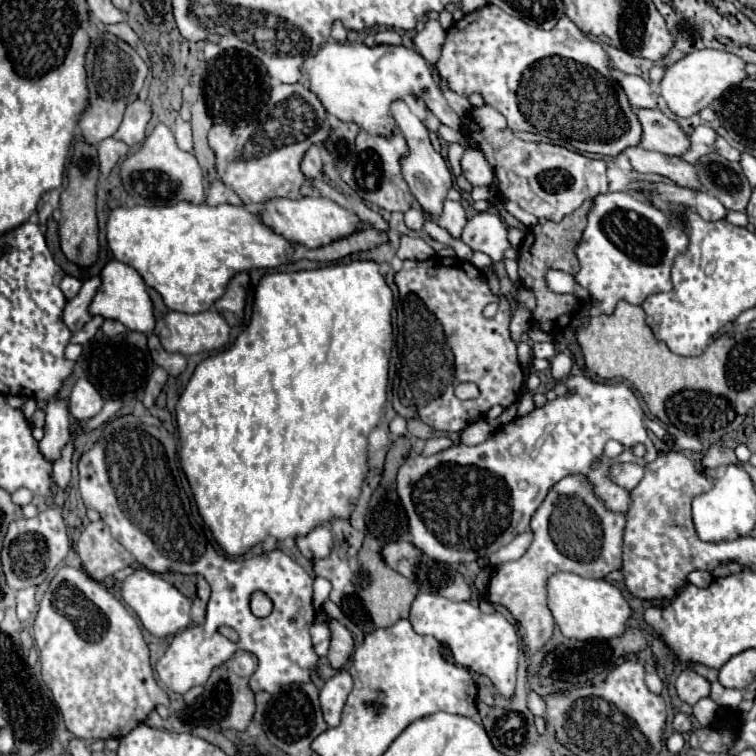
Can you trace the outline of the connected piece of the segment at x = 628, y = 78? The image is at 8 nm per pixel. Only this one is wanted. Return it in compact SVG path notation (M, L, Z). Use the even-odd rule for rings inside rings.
M625 75L619 79L619 85L625 89L629 101L633 107L637 109L657 109L657 103L659 103L659 95L651 89L651 85L637 77L637 75Z

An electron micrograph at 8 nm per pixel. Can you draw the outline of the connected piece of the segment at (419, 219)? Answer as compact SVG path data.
M409 209L405 213L405 225L409 229L413 229L413 231L421 231L423 221L425 221L425 217L423 217L423 211L421 209Z

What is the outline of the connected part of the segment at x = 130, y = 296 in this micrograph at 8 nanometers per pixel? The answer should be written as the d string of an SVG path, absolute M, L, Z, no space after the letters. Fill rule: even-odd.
M109 261L101 273L101 287L89 307L91 315L101 315L105 319L115 319L121 321L127 329L131 331L141 331L141 333L149 333L155 329L155 315L153 315L153 301L147 293L147 287L141 279L141 275L119 261Z

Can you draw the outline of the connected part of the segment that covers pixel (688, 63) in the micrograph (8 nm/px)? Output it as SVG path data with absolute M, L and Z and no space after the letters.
M701 49L701 51L693 51L687 57L683 57L679 63L667 67L665 77L661 81L661 97L667 101L669 109L677 115L677 117L691 117L695 113L699 113L701 109L709 107L715 99L719 99L723 95L723 91L727 91L729 87L739 85L743 79L747 79L749 75L745 73L745 61L739 59L733 53L727 51L717 51L717 49Z

